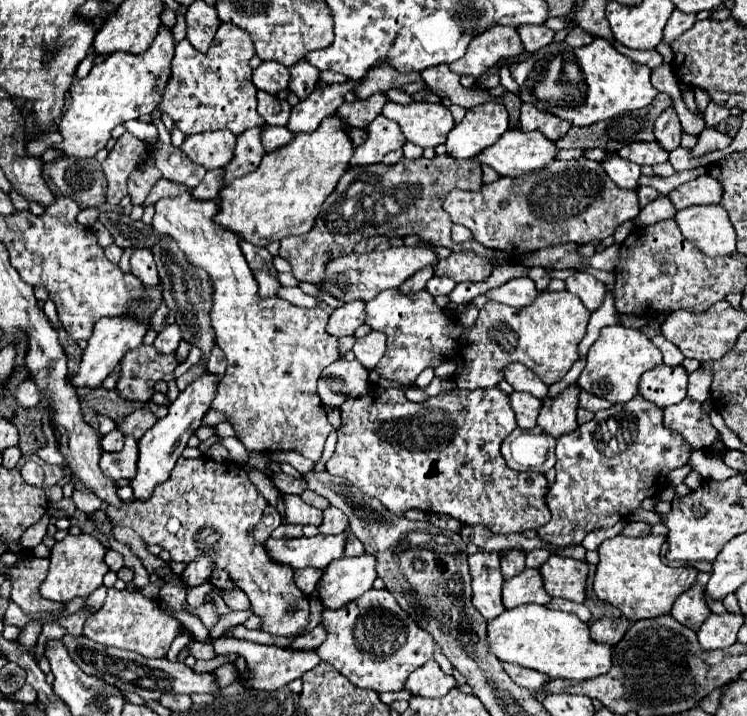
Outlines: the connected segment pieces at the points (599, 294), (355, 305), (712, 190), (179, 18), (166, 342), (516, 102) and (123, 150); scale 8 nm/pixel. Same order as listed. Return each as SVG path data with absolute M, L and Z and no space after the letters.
M578 271L572 277L566 279L566 289L574 295L580 297L580 301L590 309L598 309L604 297L604 283L600 279L596 279L592 273L588 271Z
M352 301L338 307L328 321L328 333L336 337L354 335L354 331L364 325L364 301Z
M702 175L694 181L680 185L678 189L670 191L668 199L672 201L672 205L676 209L684 209L684 207L690 207L690 205L718 203L722 199L722 185L714 177Z
M180 5L178 13L176 13L176 25L174 25L174 37L176 37L176 43L184 39L184 33L186 33L186 21L184 21L184 13L186 13L186 7Z
M172 323L172 325L164 327L164 329L158 333L158 337L156 337L156 341L154 341L154 347L156 347L160 353L172 353L172 351L176 351L180 339L182 339L180 327L176 327L176 323Z
M504 91L500 99L502 99L504 107L508 109L508 115L510 115L510 129L518 129L518 123L520 123L520 107L522 107L522 99L520 99L516 93L510 93L510 91Z
M124 133L110 149L108 157L102 161L102 169L108 181L108 187L106 187L108 203L118 205L120 199L128 193L126 191L128 175L140 165L140 159L144 153L148 153L148 147L132 133Z

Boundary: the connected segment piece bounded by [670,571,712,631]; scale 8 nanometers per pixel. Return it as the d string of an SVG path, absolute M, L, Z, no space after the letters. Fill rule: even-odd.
M698 571L696 583L676 599L676 603L670 611L670 615L678 623L682 623L694 631L698 631L700 625L704 623L704 619L708 619L708 615L712 613L704 601L704 587L706 587L708 579L710 579L710 573Z

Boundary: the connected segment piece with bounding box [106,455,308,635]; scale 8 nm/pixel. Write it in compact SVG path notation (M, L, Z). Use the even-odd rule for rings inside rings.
M200 455L196 459L180 457L170 479L160 483L150 499L134 499L124 509L107 506L106 513L112 523L130 527L148 545L162 545L174 561L190 563L200 555L212 557L214 565L226 569L236 587L248 595L254 613L262 617L266 633L298 635L308 623L306 595L294 585L292 569L284 567L284 563L272 563L268 551L264 551L264 543L252 539L252 527L260 523L266 507L266 499L256 493L242 467L232 461L226 467L208 455ZM292 605L298 607L296 615L288 615L288 607Z

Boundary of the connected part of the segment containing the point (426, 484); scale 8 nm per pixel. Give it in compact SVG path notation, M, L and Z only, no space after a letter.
M374 383L372 393L368 391L356 399L344 401L340 405L340 413L342 413L342 427L338 429L336 451L334 451L332 459L326 463L326 469L330 475L338 475L342 479L348 479L364 495L376 497L390 513L404 515L408 509L422 509L426 513L446 513L464 525L486 525L496 535L512 535L512 533L522 533L526 529L540 529L544 523L548 523L550 511L544 503L544 495L546 495L546 487L548 487L546 477L542 473L532 473L532 471L526 471L526 473L512 471L510 467L506 467L504 457L500 455L500 443L514 431L514 427L518 427L518 425L514 425L514 411L512 411L510 399L504 391L500 391L496 387L492 387L488 391L484 391L484 389L480 389L480 391L450 389L450 391L444 391L442 395L428 397L424 403L412 403L404 397L404 391L400 387L380 387Z

